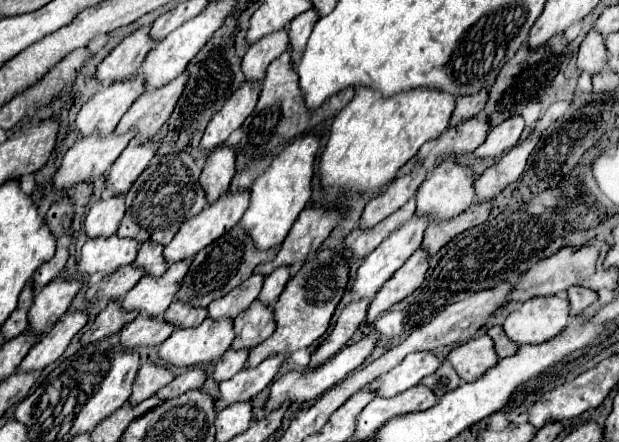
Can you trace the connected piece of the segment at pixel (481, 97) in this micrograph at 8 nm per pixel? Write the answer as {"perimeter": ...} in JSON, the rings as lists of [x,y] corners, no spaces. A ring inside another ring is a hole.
{"perimeter":[[[482,88],[480,94],[472,94],[472,96],[460,96],[460,100],[456,100],[456,110],[452,114],[452,124],[456,124],[458,120],[466,120],[468,116],[476,116],[484,110],[488,100],[488,88]]]}

